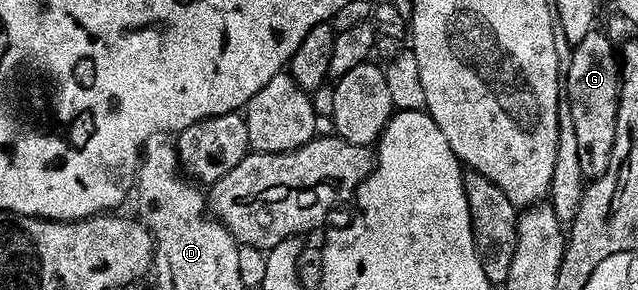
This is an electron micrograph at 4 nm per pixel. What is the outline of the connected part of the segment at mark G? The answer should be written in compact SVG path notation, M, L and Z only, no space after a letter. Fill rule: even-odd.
M596 30L585 42L574 45L571 62L565 68L565 104L573 110L577 126L577 147L581 149L581 170L588 181L600 180L609 170L613 142L617 138L617 114L621 87L621 60L617 48L602 30Z

